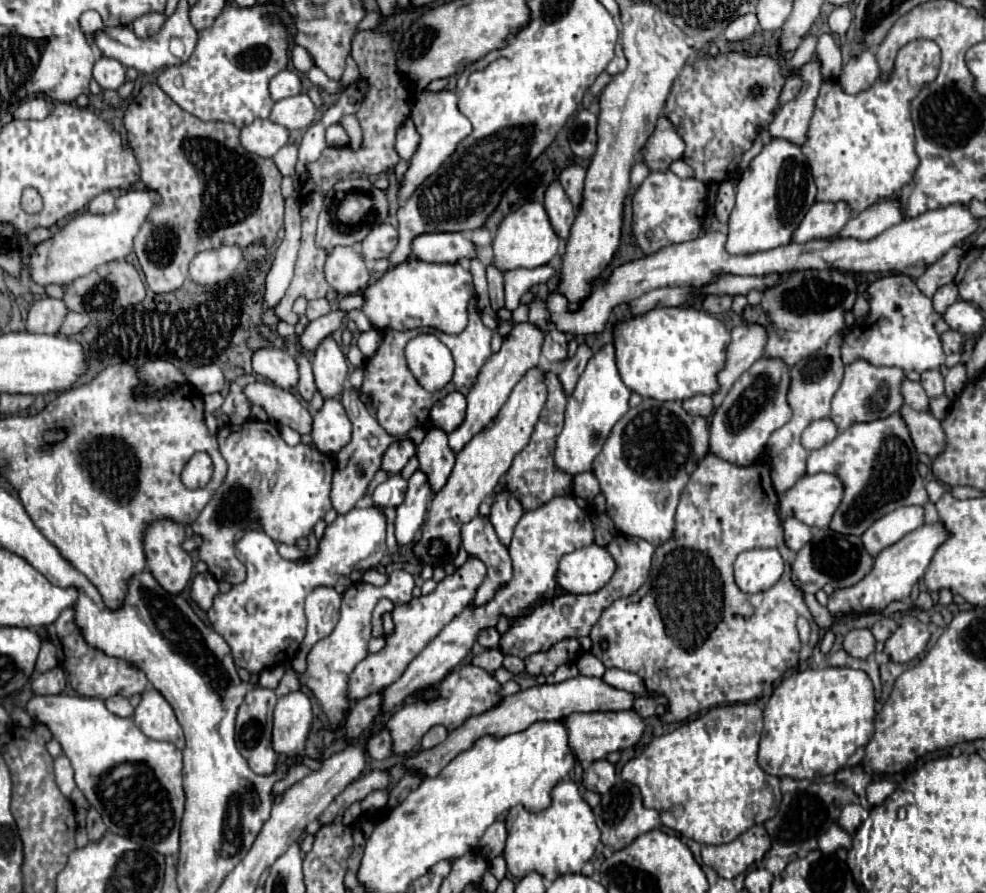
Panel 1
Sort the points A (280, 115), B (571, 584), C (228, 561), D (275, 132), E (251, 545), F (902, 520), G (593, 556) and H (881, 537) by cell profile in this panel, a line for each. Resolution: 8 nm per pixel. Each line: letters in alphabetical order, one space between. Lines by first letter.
A
B G
C
D
E
F H

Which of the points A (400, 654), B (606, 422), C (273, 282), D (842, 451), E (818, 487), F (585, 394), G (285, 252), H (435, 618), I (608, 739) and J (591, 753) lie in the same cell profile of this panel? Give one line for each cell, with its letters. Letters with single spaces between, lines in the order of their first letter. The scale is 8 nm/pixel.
A H
B F
C G
D
E
I J

